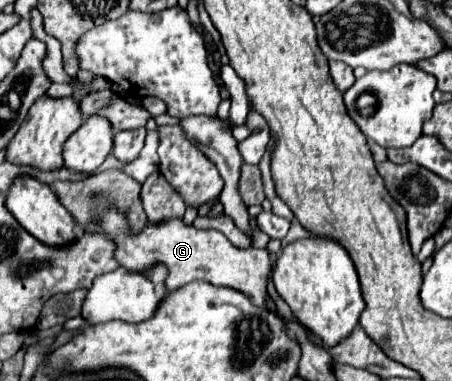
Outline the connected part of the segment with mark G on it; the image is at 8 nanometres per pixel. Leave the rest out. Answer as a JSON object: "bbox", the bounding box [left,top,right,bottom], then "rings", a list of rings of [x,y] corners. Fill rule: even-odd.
{"bbox":[101,208,269,308],"rings":[[[115,208],[101,212],[101,226],[107,236],[117,244],[115,258],[127,270],[145,272],[157,264],[165,264],[169,276],[165,278],[167,292],[173,292],[189,282],[205,280],[213,286],[235,288],[249,296],[249,300],[259,306],[267,308],[265,292],[267,292],[267,274],[269,274],[269,256],[267,250],[259,248],[237,248],[233,246],[221,232],[217,230],[197,230],[195,226],[185,226],[183,220],[169,220],[163,224],[145,224],[139,234],[129,234],[129,226],[123,214]]]}

